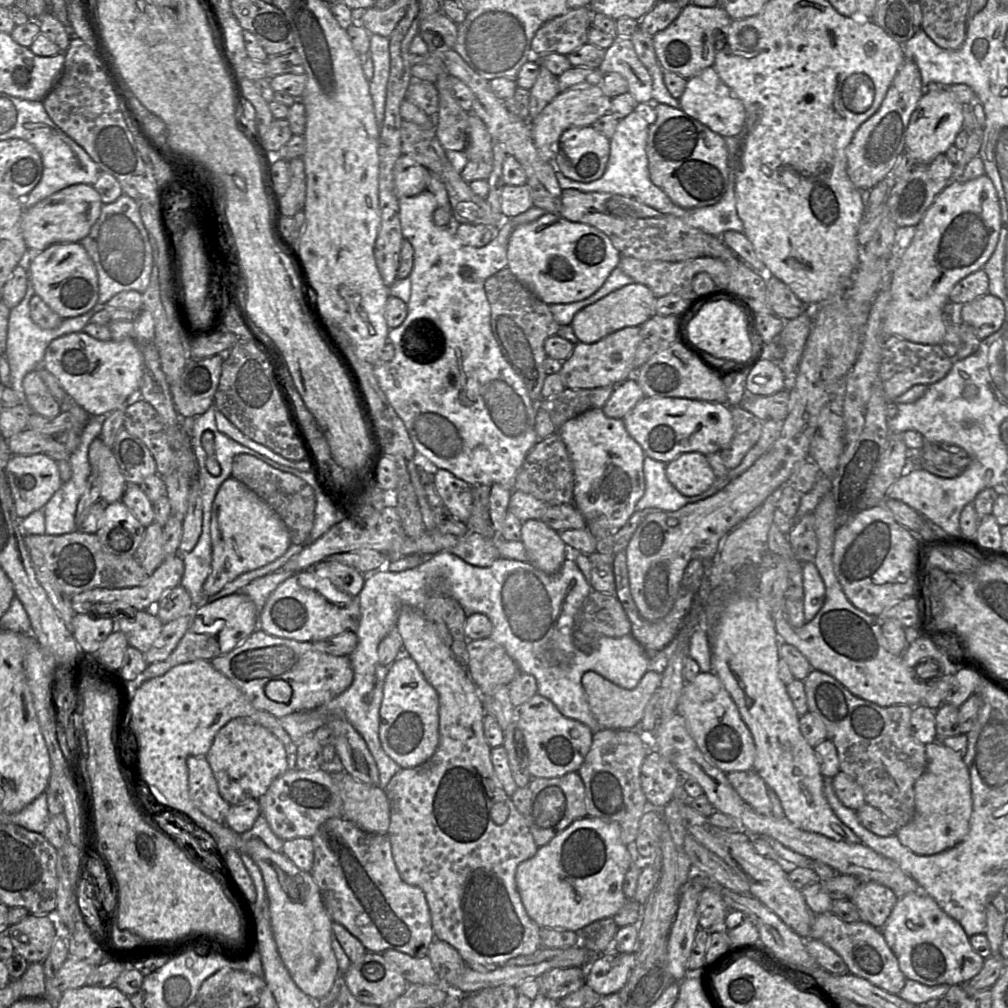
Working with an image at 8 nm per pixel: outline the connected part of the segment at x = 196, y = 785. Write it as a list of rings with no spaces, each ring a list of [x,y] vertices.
[[[206,755],[189,757],[187,768],[189,796],[193,804],[205,816],[224,823],[231,805],[221,796]]]

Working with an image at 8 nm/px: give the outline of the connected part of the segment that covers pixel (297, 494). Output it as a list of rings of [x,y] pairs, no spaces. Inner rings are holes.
[[[249,454],[233,457],[231,477],[244,483],[269,504],[285,523],[292,544],[302,544],[310,535],[315,521],[315,492],[301,478],[271,467]]]

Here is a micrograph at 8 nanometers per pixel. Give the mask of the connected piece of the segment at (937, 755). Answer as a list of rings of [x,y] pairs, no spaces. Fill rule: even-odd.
[[[938,741],[925,745],[926,769],[914,784],[914,816],[896,832],[900,843],[917,855],[934,855],[960,843],[968,834],[972,814],[970,776],[963,757]]]

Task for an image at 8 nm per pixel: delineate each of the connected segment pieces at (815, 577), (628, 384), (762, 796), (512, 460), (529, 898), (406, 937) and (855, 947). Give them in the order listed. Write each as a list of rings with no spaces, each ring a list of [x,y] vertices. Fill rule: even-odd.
[[[813,562],[803,564],[804,615],[806,623],[812,621],[824,605],[825,584]]]
[[[630,377],[615,386],[602,410],[607,417],[623,419],[644,397],[645,394],[635,377]]]
[[[753,769],[726,773],[727,779],[755,812],[761,815],[772,815],[772,805],[767,793],[767,785]]]
[[[428,189],[416,196],[402,197],[398,199],[398,201],[402,234],[403,237],[412,244],[414,249],[414,266],[410,277],[397,279],[389,287],[389,294],[390,296],[400,298],[408,305],[408,314],[399,327],[389,330],[388,339],[394,346],[395,355],[389,362],[379,361],[378,364],[374,365],[374,375],[389,403],[403,421],[415,450],[424,456],[431,464],[437,468],[450,471],[457,478],[464,480],[472,487],[498,483],[513,491],[519,469],[529,452],[539,442],[539,437],[536,432],[538,405],[530,398],[524,381],[503,357],[498,343],[493,336],[491,329],[491,308],[484,286],[489,277],[507,267],[508,242],[514,229],[519,225],[533,222],[549,212],[546,209],[533,205],[530,209],[517,216],[505,218],[498,227],[494,228],[494,237],[486,246],[472,247],[463,244],[456,236],[456,233],[450,232],[447,225],[437,226],[434,223],[433,213],[438,208],[438,204],[434,194]]]
[[[586,816],[575,820],[547,844],[538,847],[534,856],[521,862],[516,869],[515,881],[527,914],[539,927],[579,933],[597,920],[613,918],[626,903],[628,899],[622,885],[634,859],[632,847],[621,840],[618,823]]]
[[[332,817],[320,825],[311,839],[314,862],[310,874],[319,887],[333,922],[344,926],[368,952],[396,950],[415,958],[428,955],[429,946],[436,938],[425,894],[420,888],[402,880],[393,859],[388,834],[369,833],[344,817]]]
[[[826,912],[815,916],[812,939],[823,942],[835,951],[847,965],[850,974],[895,995],[903,989],[906,977],[880,929],[864,921],[844,922],[834,913]]]

